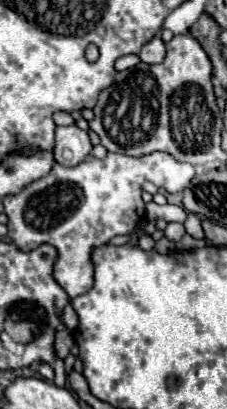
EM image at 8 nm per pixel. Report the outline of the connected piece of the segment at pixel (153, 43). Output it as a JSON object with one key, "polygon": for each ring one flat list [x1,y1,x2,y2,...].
{"polygon":[[156,34,148,44,144,44,144,48,142,48,142,52,138,56,146,64,158,64,158,62,162,62,164,56,166,56,166,44,162,42,160,34]]}

